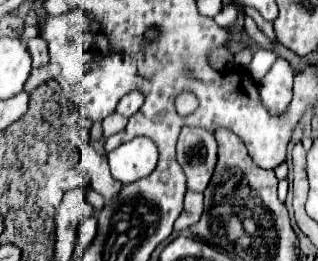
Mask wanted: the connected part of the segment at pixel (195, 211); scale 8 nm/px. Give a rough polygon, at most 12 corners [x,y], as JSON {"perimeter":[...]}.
{"perimeter":[[186,193],[184,211],[174,223],[176,231],[188,229],[202,215],[204,195]]}

